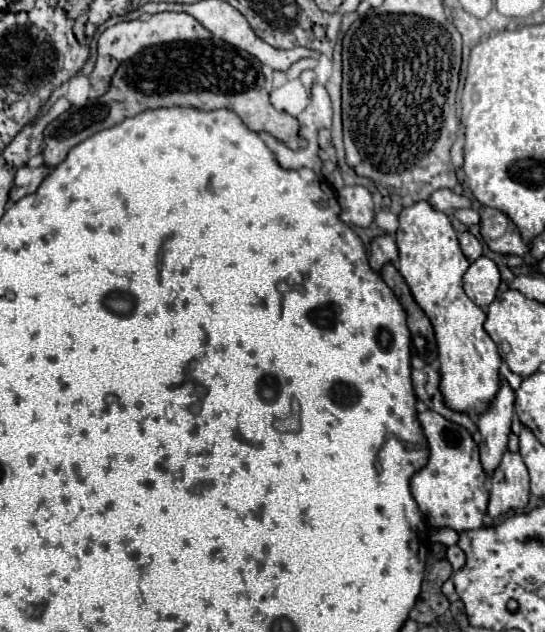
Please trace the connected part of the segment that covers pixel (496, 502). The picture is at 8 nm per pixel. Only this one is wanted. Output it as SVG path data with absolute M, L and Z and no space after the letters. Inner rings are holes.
M505 451L499 467L489 477L489 493L491 493L491 497L489 497L487 513L491 517L501 517L507 511L517 511L517 509L527 507L527 503L529 503L529 473L527 473L527 467L519 453Z

